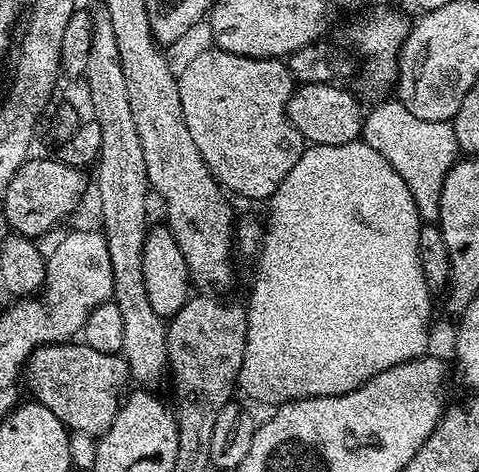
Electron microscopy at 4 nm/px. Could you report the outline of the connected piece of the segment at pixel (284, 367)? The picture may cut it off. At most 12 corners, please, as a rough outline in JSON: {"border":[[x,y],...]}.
{"border":[[305,146],[267,207],[238,384],[345,395],[429,350],[406,182]]}

